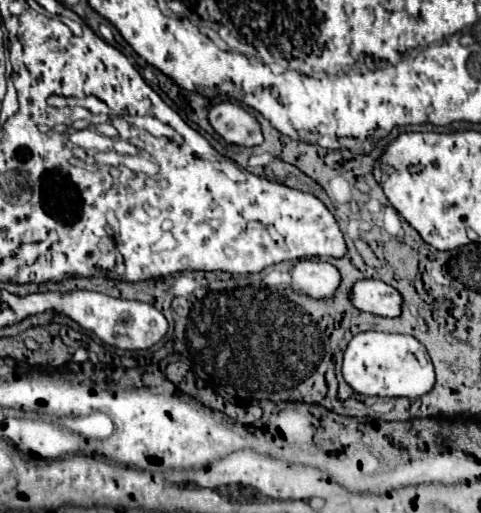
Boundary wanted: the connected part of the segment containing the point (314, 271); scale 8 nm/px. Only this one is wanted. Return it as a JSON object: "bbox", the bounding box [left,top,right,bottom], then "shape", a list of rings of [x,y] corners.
{"bbox":[292,259,340,297],"shape":[[[302,259],[292,269],[292,289],[310,297],[332,297],[340,283],[340,273],[332,263]]]}

